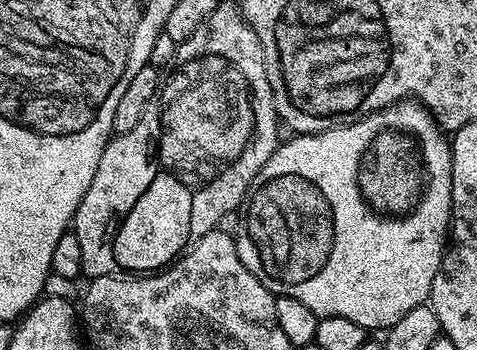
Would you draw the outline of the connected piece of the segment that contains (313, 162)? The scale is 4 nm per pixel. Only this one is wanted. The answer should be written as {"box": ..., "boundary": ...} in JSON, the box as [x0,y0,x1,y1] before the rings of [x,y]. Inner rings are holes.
{"box":[234,101,452,332],"boundary":[[[417,101],[393,103],[382,111],[373,111],[355,123],[346,127],[333,127],[327,131],[315,131],[309,135],[295,134],[294,139],[279,142],[278,148],[264,161],[264,169],[256,173],[250,190],[240,208],[240,225],[238,234],[234,236],[234,244],[240,253],[240,261],[246,268],[275,295],[296,297],[312,313],[319,317],[348,317],[348,321],[356,321],[356,325],[365,327],[371,332],[385,332],[396,325],[404,313],[412,313],[412,309],[423,306],[430,298],[432,281],[442,264],[442,256],[448,246],[450,229],[450,206],[452,205],[452,153],[451,140],[447,138],[434,116]]]}

